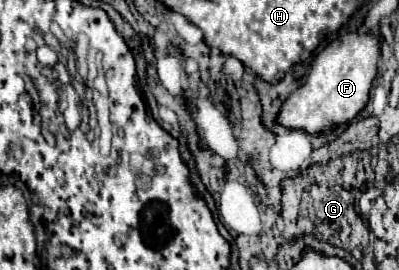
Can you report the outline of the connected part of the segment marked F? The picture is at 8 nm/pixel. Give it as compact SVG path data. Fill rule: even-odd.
M375 31L345 33L331 41L315 55L301 85L283 101L277 123L289 129L301 129L309 135L327 135L339 125L353 121L369 101L369 91L377 77L379 47L381 41Z

